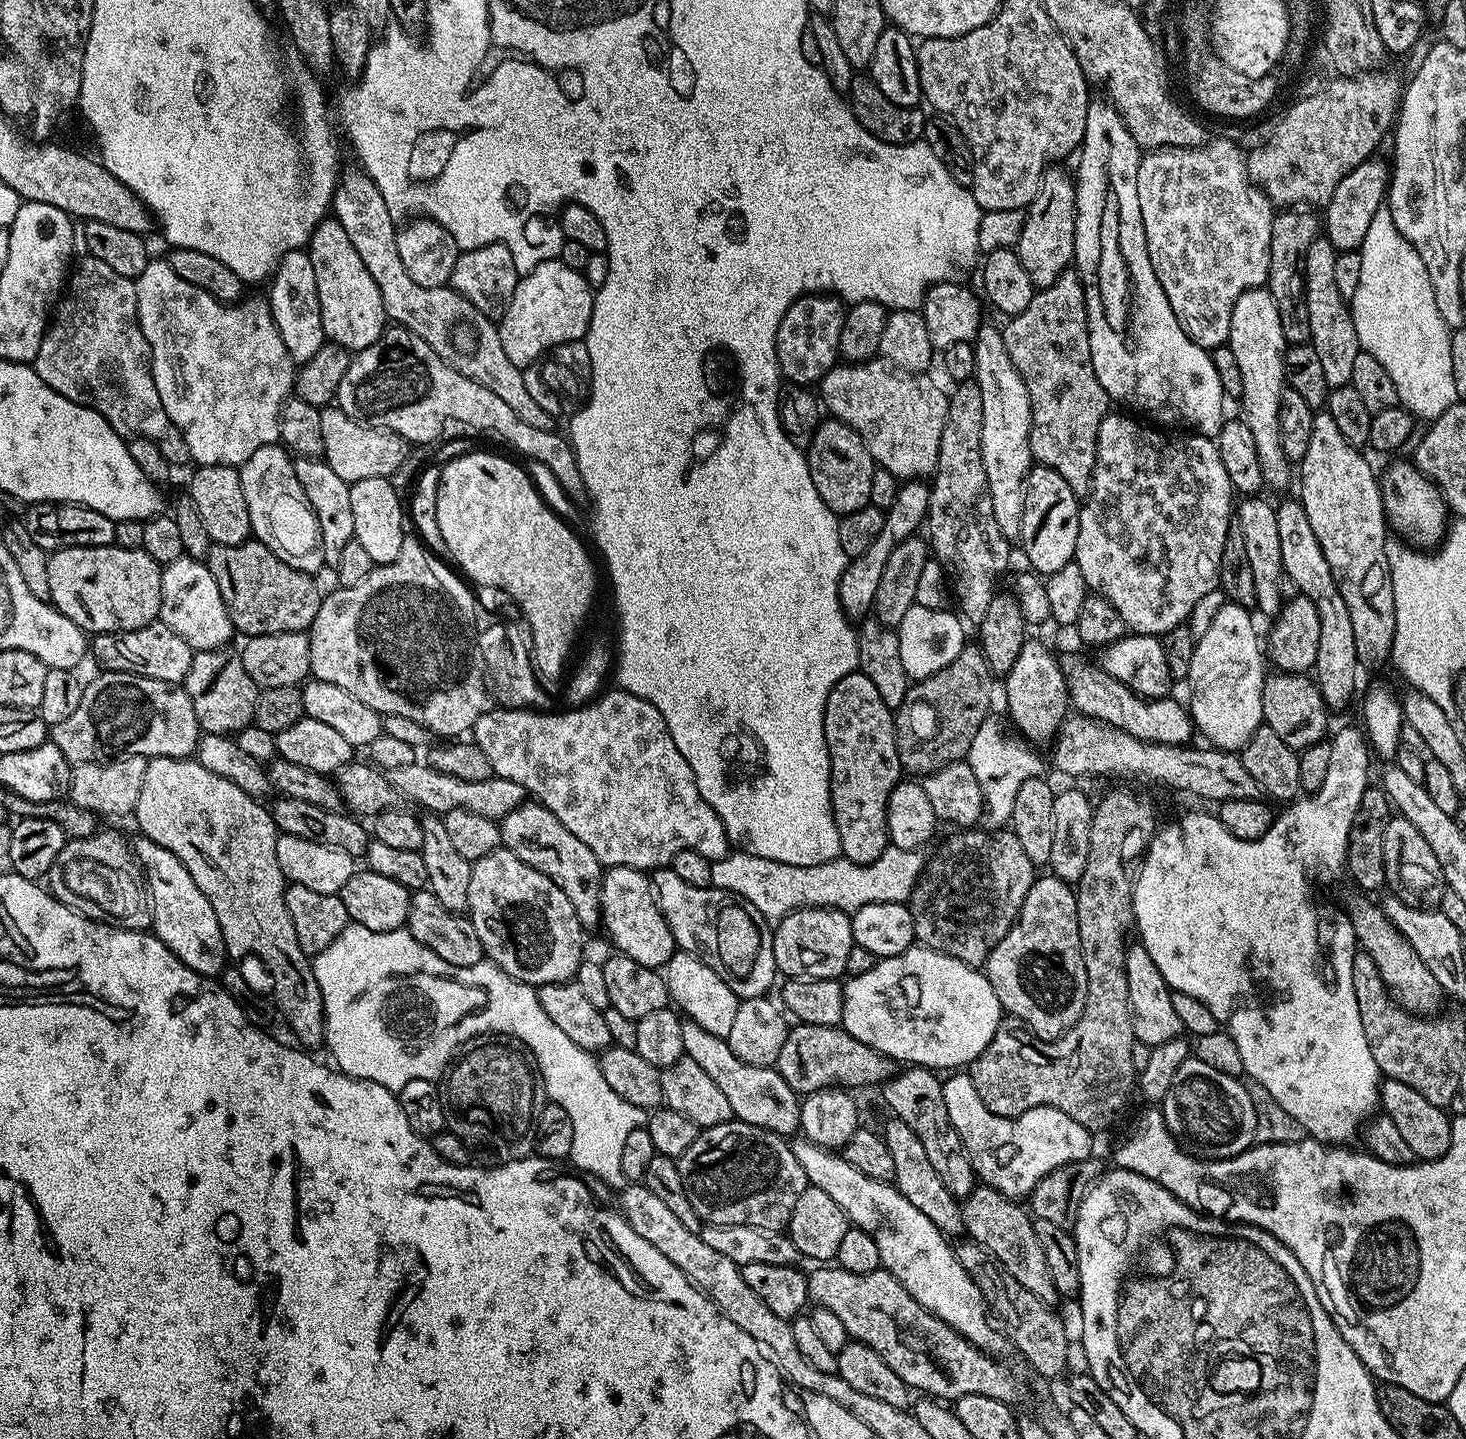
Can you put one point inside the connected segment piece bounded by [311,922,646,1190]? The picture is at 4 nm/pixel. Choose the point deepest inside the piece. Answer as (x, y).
(394, 1012)

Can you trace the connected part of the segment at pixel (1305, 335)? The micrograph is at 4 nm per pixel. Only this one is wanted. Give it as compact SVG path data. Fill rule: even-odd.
M1292 206L1280 210L1272 217L1270 230L1270 270L1268 271L1267 290L1278 306L1278 318L1282 318L1282 334L1289 345L1307 344L1310 334L1310 314L1306 314L1304 297L1304 259L1306 250L1321 235L1322 220L1312 210L1301 210Z

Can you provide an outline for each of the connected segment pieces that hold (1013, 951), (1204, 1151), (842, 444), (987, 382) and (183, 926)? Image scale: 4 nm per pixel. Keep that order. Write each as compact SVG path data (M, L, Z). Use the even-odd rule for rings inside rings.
M1051 874L1037 875L1036 881L1030 886L1030 894L1026 894L1026 902L1022 902L1022 910L1020 917L1014 922L1014 926L1006 934L1006 938L1002 938L1002 942L998 942L998 946L994 946L994 950L988 956L988 961L982 966L983 971L988 977L990 986L994 986L994 994L998 994L998 1002L1001 1009L1009 1017L1020 1021L1023 1027L1029 1032L1033 1032L1039 1040L1057 1040L1064 1032L1069 1032L1078 1022L1078 1018L1082 1014L1082 1010L1086 1006L1086 962L1082 954L1082 942L1078 938L1078 914L1076 913L1076 893L1073 885L1060 880L1057 876Z
M1190 1058L1174 1074L1174 1086L1162 1101L1164 1121L1170 1134L1189 1152L1205 1160L1229 1160L1256 1143L1256 1115L1243 1079L1221 1074L1206 1062Z
M835 418L821 419L812 441L808 443L806 455L810 478L814 478L818 494L822 494L822 502L826 502L837 517L869 507L870 482L878 465L854 429Z
M981 323L972 349L976 363L974 379L978 390L982 390L982 466L986 466L988 493L994 505L998 530L1002 530L1007 540L1012 542L1020 535L1024 483L1029 470L1034 467L1030 450L1030 394L1022 374L1018 374L1014 362L1010 362L1010 354L1006 354L1004 334L999 327Z
M143 834L137 835L137 837L137 840L134 840L134 851L144 873L152 906L151 931L181 962L190 966L190 970L194 970L199 976L219 977L226 968L224 960L229 959L229 954L224 948L222 926L218 926L218 914L214 914L214 906L210 906L206 894L202 894L202 890L198 890L194 878L190 878L190 870L186 870L186 866L182 866L182 862L178 858L174 858L174 854L170 854L170 850L158 846L158 842L154 842Z

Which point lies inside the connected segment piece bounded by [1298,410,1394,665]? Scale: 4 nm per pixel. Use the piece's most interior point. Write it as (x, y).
(1339, 490)

